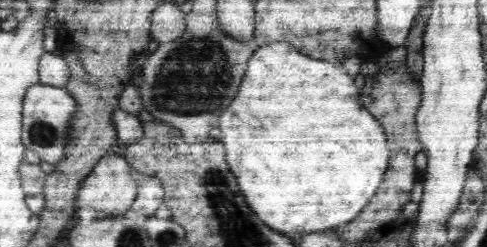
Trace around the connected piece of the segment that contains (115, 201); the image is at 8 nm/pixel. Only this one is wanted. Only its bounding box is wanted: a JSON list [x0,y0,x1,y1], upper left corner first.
[75,152,138,217]

